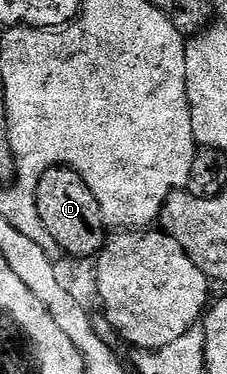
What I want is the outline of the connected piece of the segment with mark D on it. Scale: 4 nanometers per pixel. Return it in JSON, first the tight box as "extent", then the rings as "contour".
{"extent":[37,167,104,258],"contour":[[[61,167],[46,171],[37,189],[37,207],[41,222],[69,258],[95,257],[104,248],[104,212],[100,209],[94,191],[73,169]]]}

